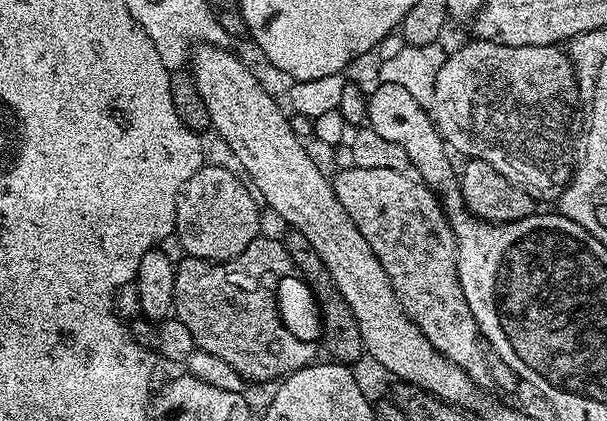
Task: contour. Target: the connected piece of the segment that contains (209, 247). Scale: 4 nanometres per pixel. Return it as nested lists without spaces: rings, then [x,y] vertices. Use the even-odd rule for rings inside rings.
[[[221,165],[197,170],[193,178],[179,188],[175,205],[177,228],[173,236],[179,239],[186,255],[212,262],[232,260],[246,250],[249,242],[260,239],[260,205],[253,202],[247,184],[234,171],[223,169]]]

